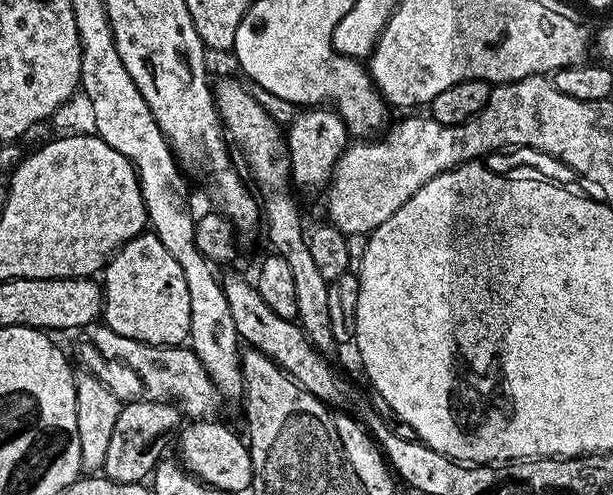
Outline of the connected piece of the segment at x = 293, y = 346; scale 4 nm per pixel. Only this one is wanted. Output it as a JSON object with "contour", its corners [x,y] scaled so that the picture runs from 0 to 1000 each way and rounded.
{"contour":[[[393,554],[362,560],[359,574],[370,598],[377,638],[383,644],[387,681],[401,701],[432,715],[463,756],[473,756],[496,788],[507,792],[507,800],[514,800],[522,812],[543,824],[563,824],[569,812],[568,776],[550,758],[548,743],[537,733],[538,725],[504,693],[480,644],[449,638],[449,630],[442,630],[440,618],[431,610],[429,598],[423,598],[418,576],[408,564],[405,570]]]}

